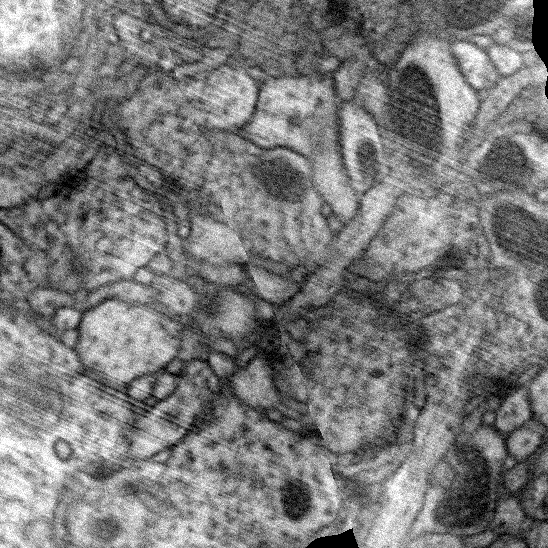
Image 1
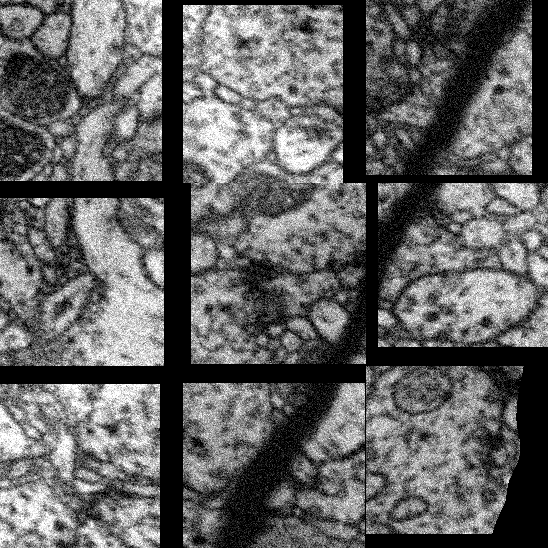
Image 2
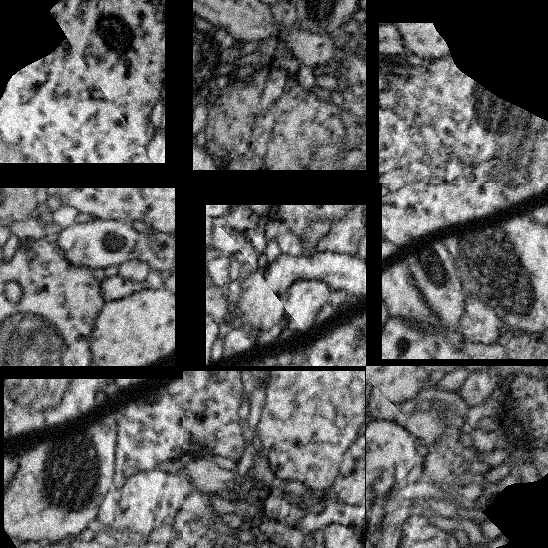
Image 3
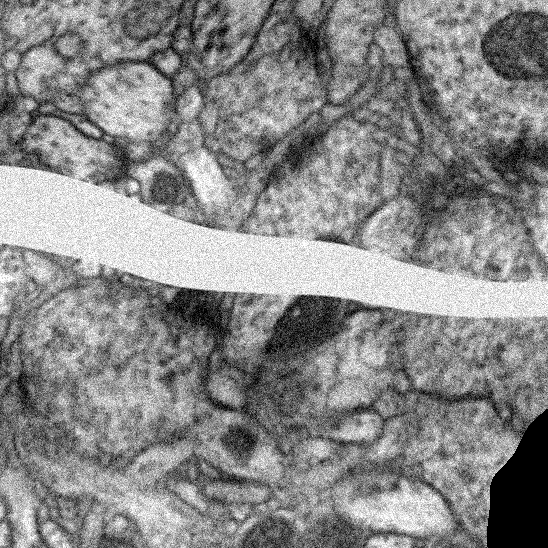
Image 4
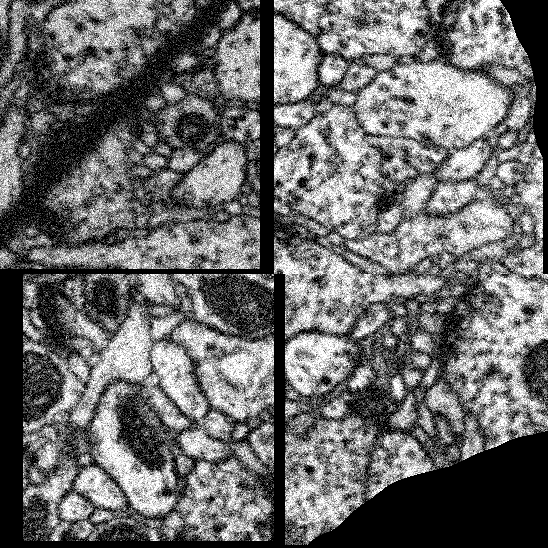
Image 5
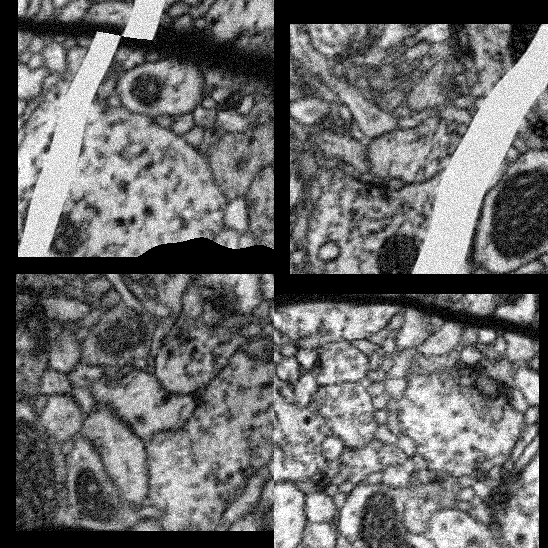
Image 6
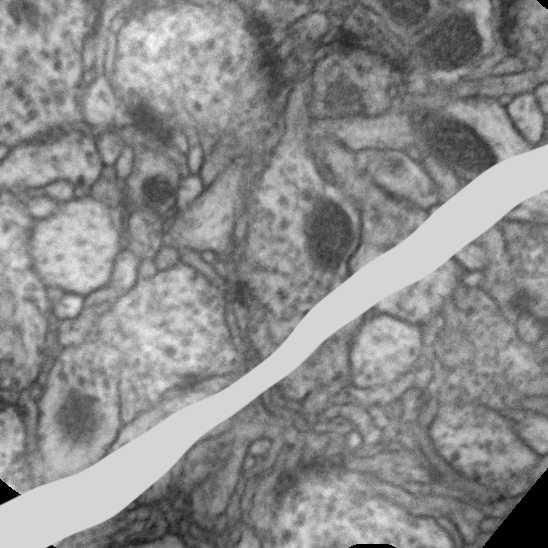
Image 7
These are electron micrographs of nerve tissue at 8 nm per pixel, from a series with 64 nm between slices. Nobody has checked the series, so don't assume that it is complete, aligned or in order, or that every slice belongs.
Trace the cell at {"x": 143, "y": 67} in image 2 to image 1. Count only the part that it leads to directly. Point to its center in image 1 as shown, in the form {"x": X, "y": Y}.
{"x": 349, "y": 47}

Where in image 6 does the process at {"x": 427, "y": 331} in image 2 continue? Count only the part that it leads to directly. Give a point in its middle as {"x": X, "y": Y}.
{"x": 542, "y": 201}

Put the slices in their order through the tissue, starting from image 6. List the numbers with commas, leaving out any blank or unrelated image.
6, 3, 1, 7, 5, 4, 2

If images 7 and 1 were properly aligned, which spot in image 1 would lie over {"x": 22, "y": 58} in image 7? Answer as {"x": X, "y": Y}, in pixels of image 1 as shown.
{"x": 254, "y": 480}

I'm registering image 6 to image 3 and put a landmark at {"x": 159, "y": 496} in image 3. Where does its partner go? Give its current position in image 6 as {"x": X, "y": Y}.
{"x": 412, "y": 154}

